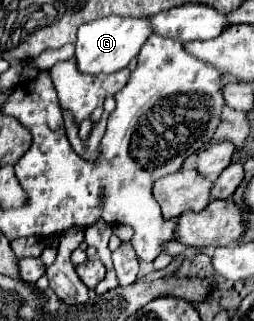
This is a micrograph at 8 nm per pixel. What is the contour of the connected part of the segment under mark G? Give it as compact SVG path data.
M107 16L99 18L95 22L83 24L77 32L77 50L75 58L79 64L79 70L85 74L111 74L121 68L125 68L141 50L141 46L147 42L147 38L153 34L151 18L125 18L125 16Z

